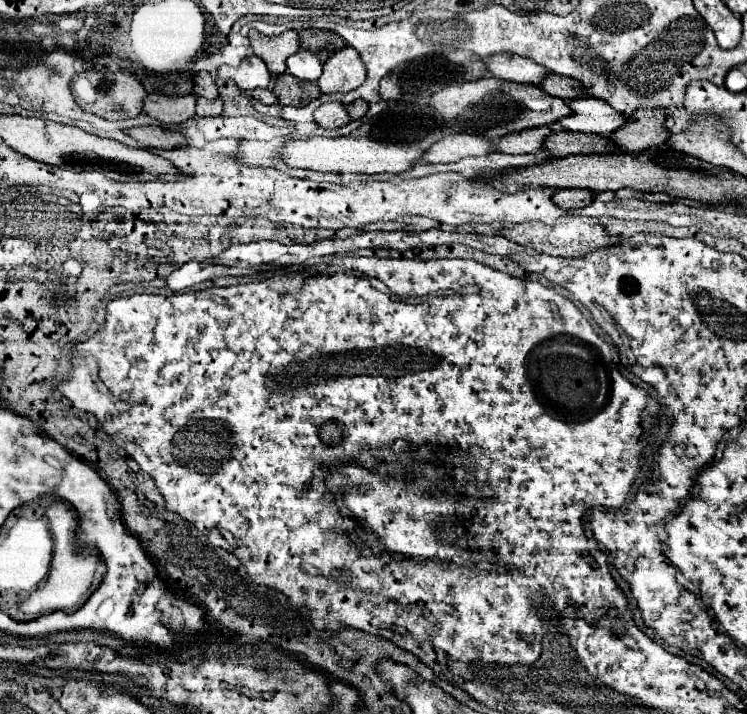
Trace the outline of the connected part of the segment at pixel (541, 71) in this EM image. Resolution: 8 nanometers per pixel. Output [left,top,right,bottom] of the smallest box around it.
[486,53,546,85]

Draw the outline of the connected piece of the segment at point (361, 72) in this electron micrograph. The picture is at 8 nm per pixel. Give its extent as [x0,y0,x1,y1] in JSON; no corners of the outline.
[316,47,366,93]

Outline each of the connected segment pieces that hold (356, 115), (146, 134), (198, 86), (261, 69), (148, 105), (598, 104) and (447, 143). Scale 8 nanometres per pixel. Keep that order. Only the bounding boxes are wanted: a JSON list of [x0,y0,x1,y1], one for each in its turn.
[[346,101,368,119],[126,127,184,149],[194,71,218,99],[218,55,272,91],[144,95,196,125],[560,97,626,135],[424,133,494,163]]

